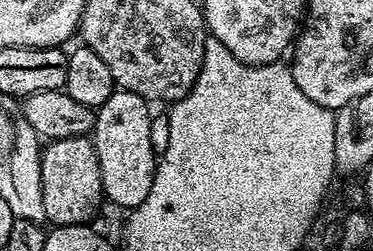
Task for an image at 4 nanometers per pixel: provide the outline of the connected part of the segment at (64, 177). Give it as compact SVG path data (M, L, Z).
M91 137L53 138L41 149L42 164L42 205L46 207L46 219L52 226L82 226L91 223L92 217L100 210L100 202L105 201L102 188L102 172L98 168L96 148Z

